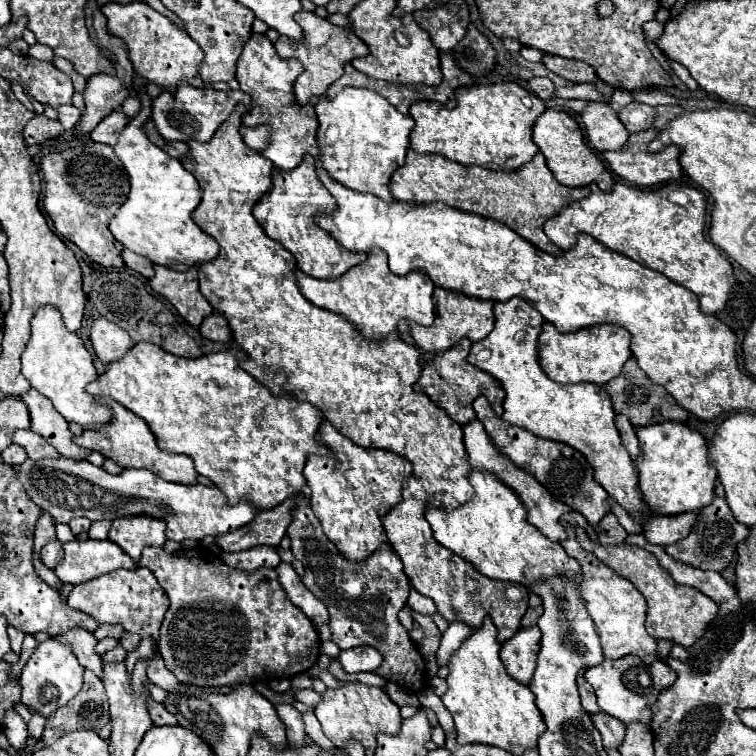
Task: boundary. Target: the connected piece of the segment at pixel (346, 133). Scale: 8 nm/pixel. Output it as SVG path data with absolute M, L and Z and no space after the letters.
M345 88L335 100L321 96L315 110L319 120L319 160L327 174L351 190L369 192L391 202L389 180L409 150L409 134L413 130L411 116L403 116L391 108L383 96L375 96L375 92L361 88Z

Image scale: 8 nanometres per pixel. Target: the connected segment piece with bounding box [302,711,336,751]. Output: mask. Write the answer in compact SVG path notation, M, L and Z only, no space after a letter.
M313 711L303 714L302 719L305 726L305 733L309 738L324 749L331 751L336 750L336 746L323 733L321 725Z

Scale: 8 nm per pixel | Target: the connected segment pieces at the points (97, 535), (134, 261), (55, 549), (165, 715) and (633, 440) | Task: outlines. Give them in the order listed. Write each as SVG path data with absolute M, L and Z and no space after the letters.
M107 520L93 522L91 528L89 528L89 538L91 538L91 540L107 540L109 526L111 526L111 522L107 522Z
M123 250L123 260L125 260L125 264L131 270L139 272L141 276L145 276L145 278L151 278L153 276L153 264L145 256L139 256L139 254L131 252L131 250Z
M59 540L49 542L49 544L43 546L43 550L41 550L41 562L43 562L47 568L55 570L55 566L59 564L61 558L63 558L63 548L61 548L61 542L59 542Z
M147 700L147 710L149 710L149 714L151 714L151 720L153 720L153 724L155 726L174 726L178 725L177 720L175 720L175 716L171 716L171 712L167 712L159 702L155 702L155 700Z
M617 414L615 424L617 424L617 430L621 432L623 446L629 450L629 454L631 454L633 458L637 458L637 454L639 454L639 442L637 442L637 436L635 436L635 428L633 428L633 424L627 420L625 414Z

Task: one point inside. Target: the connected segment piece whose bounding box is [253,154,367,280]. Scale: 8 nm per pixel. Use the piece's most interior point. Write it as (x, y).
(287, 210)

